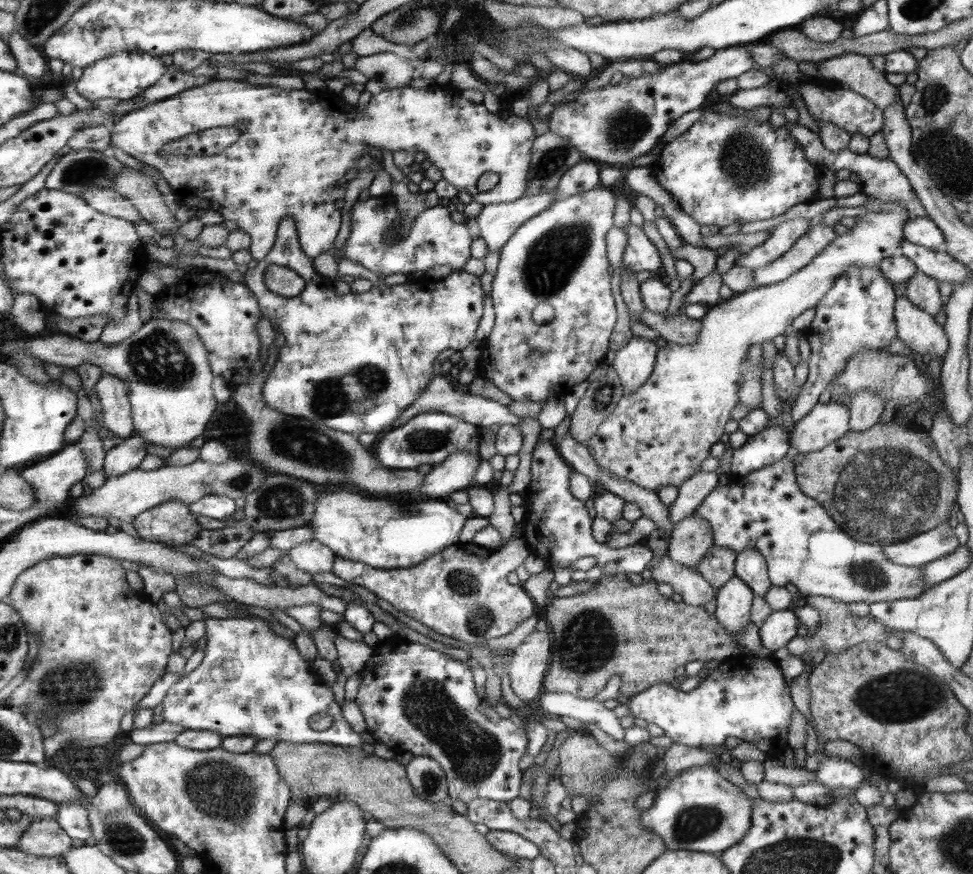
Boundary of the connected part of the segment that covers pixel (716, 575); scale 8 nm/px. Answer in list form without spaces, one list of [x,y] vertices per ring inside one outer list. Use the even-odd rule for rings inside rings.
[[[713,545],[696,570],[713,586],[714,590],[718,590],[735,576],[736,554],[729,548]]]

